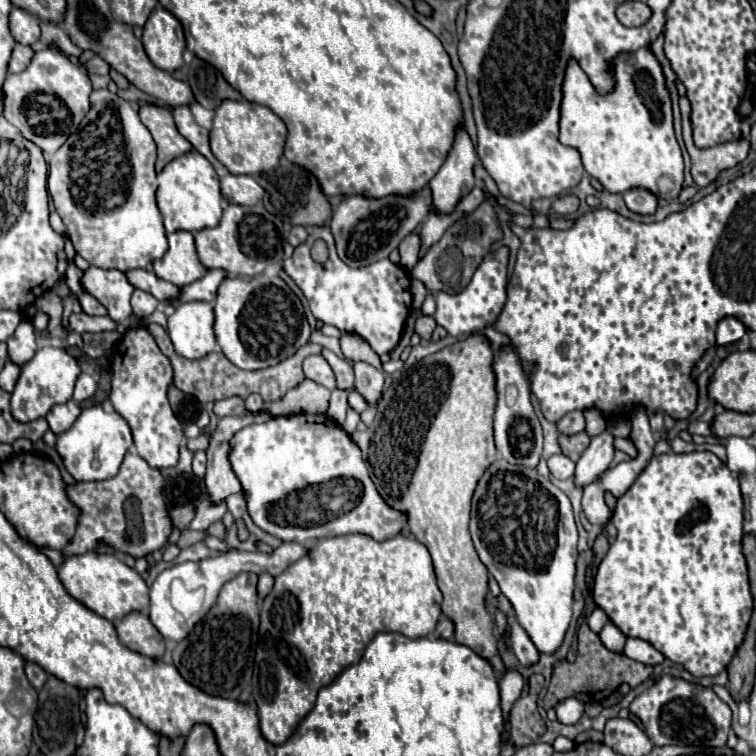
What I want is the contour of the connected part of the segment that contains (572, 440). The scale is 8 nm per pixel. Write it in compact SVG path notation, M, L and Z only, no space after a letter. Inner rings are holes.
M580 432L574 436L560 436L560 446L564 456L568 456L574 462L578 462L578 458L588 448L588 444L590 444L590 436L586 432Z

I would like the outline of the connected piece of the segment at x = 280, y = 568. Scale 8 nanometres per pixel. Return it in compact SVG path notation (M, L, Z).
M282 542L278 548L274 548L270 554L262 552L224 552L214 558L198 560L198 562L184 562L174 564L172 568L158 574L154 584L150 586L150 622L156 626L156 630L172 642L184 640L192 628L206 616L206 612L214 606L220 588L230 582L240 572L254 572L254 574L270 574L278 576L284 572L292 562L300 560L304 554L308 554L308 546L298 542Z

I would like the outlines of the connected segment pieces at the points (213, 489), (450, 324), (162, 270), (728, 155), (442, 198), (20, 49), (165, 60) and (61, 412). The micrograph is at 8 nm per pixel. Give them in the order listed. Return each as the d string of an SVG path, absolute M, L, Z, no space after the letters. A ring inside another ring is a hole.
M258 412L258 414L244 414L244 416L226 416L218 422L218 426L210 438L210 448L206 450L208 470L206 470L206 478L204 478L208 494L214 502L222 502L226 496L242 490L240 480L234 474L230 458L228 458L232 436L248 424L266 422L270 418L272 418L272 414Z
M500 246L496 252L484 256L468 286L462 288L458 294L438 292L436 322L444 326L450 336L462 336L474 330L484 330L488 326L494 326L506 302L506 282L508 282L508 248Z
M174 232L168 234L168 252L162 256L162 260L154 262L154 272L162 280L168 280L172 284L188 286L196 280L200 280L208 270L202 266L196 254L194 236L190 232Z
M740 138L734 142L724 142L712 148L696 148L688 142L688 154L692 158L692 178L698 188L708 186L722 170L734 168L746 158L750 150L748 140Z
M458 126L454 144L444 164L440 166L436 176L430 180L434 210L452 212L452 208L456 206L456 200L460 200L460 196L466 196L474 188L472 168L476 160L478 160L476 150L466 128Z
M16 44L14 46L14 52L12 52L12 60L10 60L10 66L8 66L8 72L22 72L30 60L34 56L34 50L30 46L24 46L24 44Z
M156 6L150 14L144 34L142 34L144 50L150 62L166 72L174 72L182 66L182 52L186 48L182 24L176 16L172 16L162 6Z
M68 400L64 404L56 404L48 414L46 420L50 424L50 430L54 434L60 434L64 430L68 430L72 426L72 422L78 418L80 414L80 406L74 400Z

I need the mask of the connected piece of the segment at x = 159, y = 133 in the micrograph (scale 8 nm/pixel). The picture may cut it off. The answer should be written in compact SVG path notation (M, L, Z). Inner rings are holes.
M144 104L140 108L142 124L152 132L158 146L158 162L156 170L160 172L170 160L194 150L192 144L176 130L172 112L168 108L160 108L154 104Z

